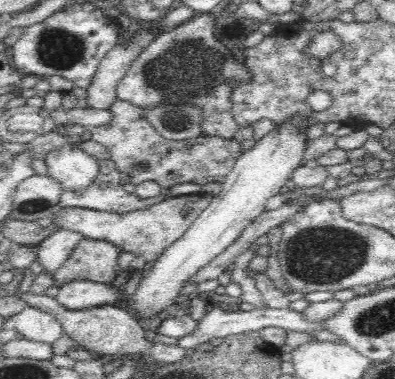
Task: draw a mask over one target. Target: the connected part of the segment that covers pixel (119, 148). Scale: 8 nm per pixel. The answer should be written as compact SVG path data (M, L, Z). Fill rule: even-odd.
M125 100L114 101L109 111L113 114L111 123L89 129L87 137L108 148L116 169L122 176L130 176L132 184L150 180L157 182L161 188L172 188L184 182L194 182L202 187L213 182L222 184L234 170L236 160L243 151L240 141L234 138L200 135L190 140L166 140L157 133L138 107Z

